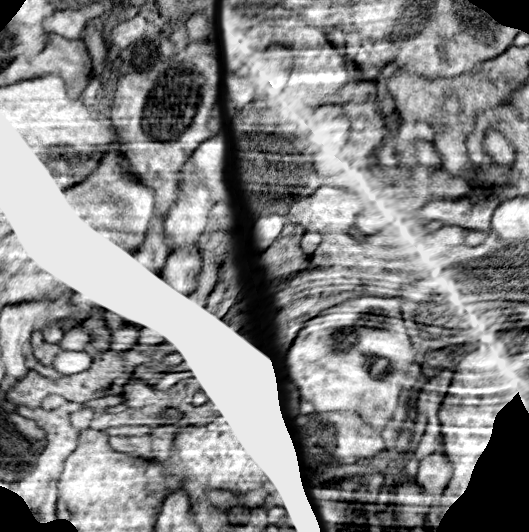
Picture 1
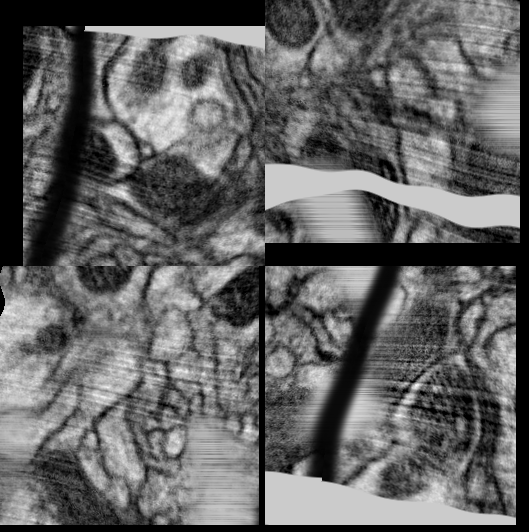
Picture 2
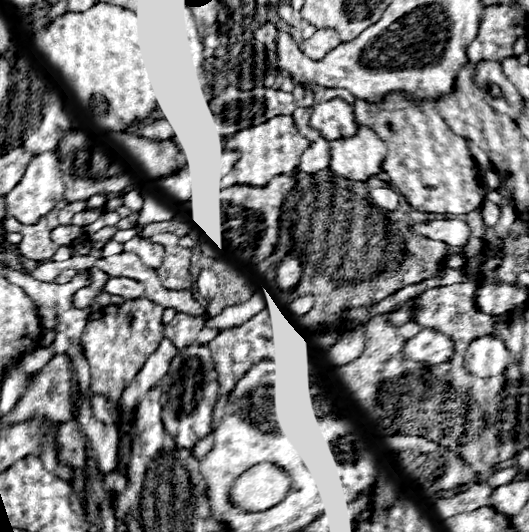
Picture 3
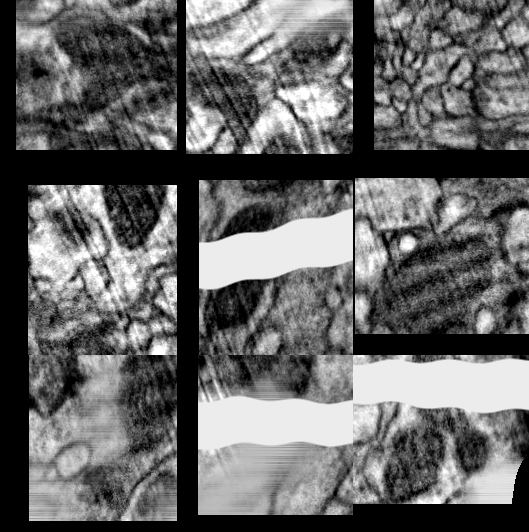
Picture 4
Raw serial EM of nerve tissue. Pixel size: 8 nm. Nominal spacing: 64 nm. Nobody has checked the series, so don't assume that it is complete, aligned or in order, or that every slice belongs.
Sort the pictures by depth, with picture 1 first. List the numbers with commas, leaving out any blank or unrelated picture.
1, 2, 3, 4

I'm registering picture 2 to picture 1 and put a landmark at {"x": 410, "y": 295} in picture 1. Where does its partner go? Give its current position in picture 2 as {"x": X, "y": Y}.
{"x": 398, "y": 437}

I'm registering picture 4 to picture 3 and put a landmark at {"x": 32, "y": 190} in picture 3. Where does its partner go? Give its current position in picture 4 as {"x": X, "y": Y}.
{"x": 305, "y": 97}

